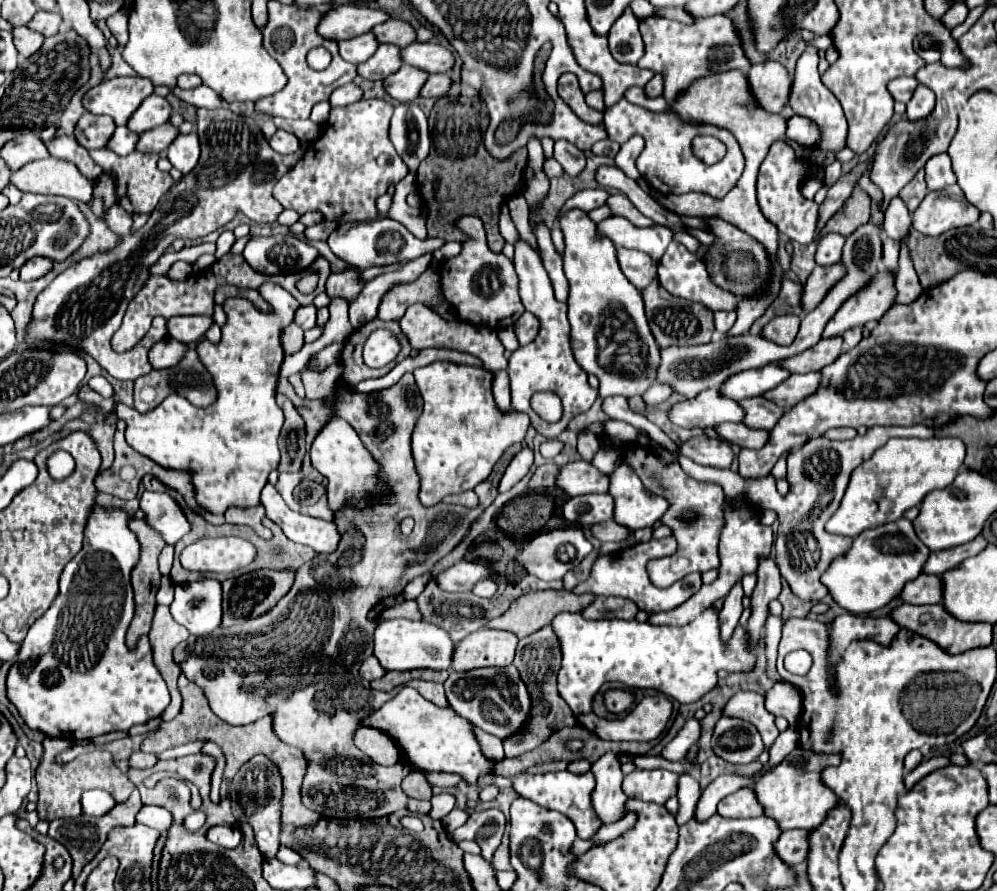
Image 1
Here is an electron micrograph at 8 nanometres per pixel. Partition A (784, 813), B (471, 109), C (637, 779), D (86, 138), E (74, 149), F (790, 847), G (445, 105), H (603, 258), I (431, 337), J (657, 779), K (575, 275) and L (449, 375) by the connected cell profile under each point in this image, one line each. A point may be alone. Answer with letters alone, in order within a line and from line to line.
A
B G
C J
D
E
F
H K
I
L

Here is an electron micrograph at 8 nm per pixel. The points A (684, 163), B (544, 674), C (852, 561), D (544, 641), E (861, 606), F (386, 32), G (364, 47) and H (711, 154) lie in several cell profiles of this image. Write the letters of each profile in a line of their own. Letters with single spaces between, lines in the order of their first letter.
A
B D
C E
F
G
H

